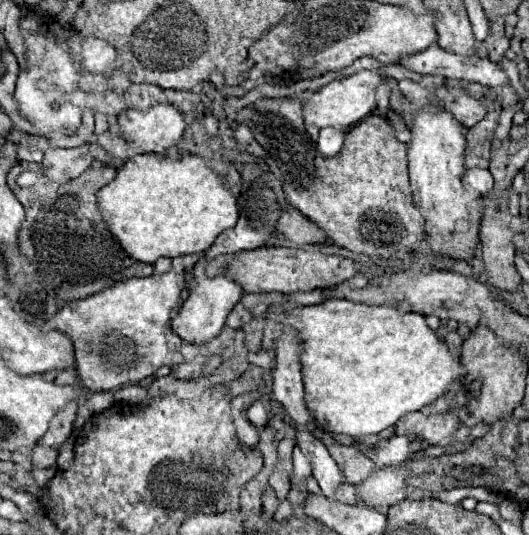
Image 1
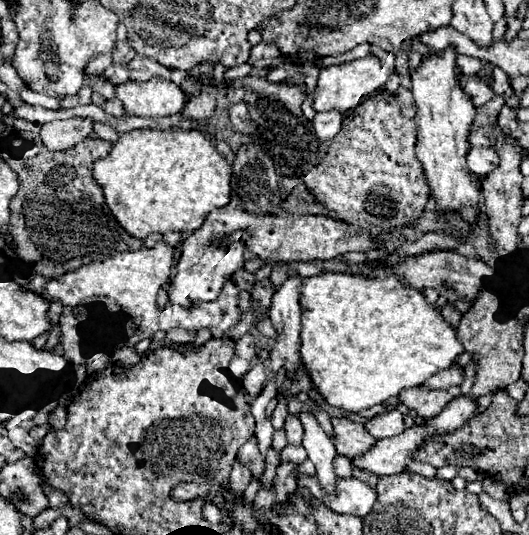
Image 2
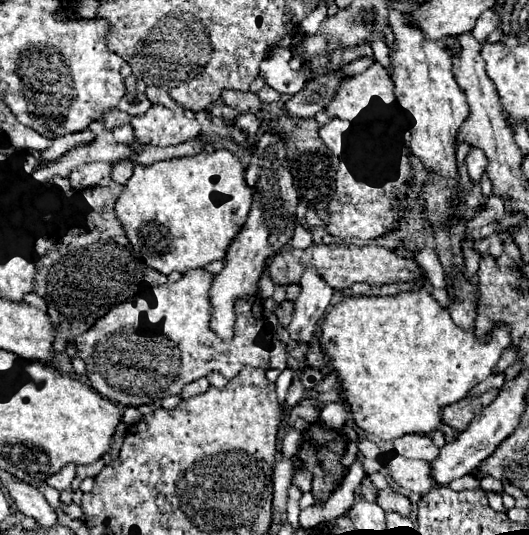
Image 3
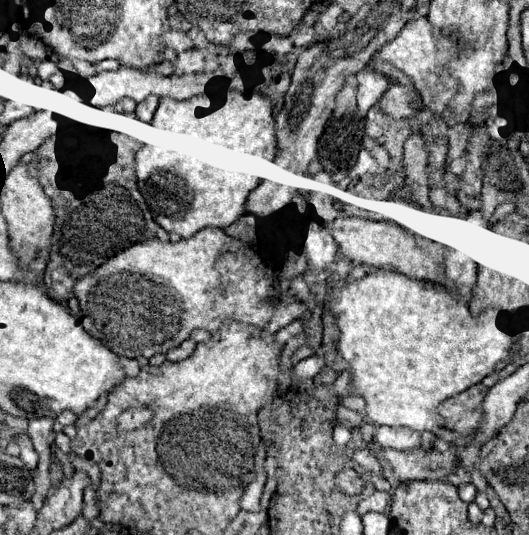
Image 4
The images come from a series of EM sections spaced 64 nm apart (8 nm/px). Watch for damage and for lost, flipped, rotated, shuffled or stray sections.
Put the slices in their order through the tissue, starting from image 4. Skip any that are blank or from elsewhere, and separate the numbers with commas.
4, 3, 2, 1

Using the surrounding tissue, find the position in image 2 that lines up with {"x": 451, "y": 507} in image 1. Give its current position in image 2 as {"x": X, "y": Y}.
{"x": 440, "y": 485}

